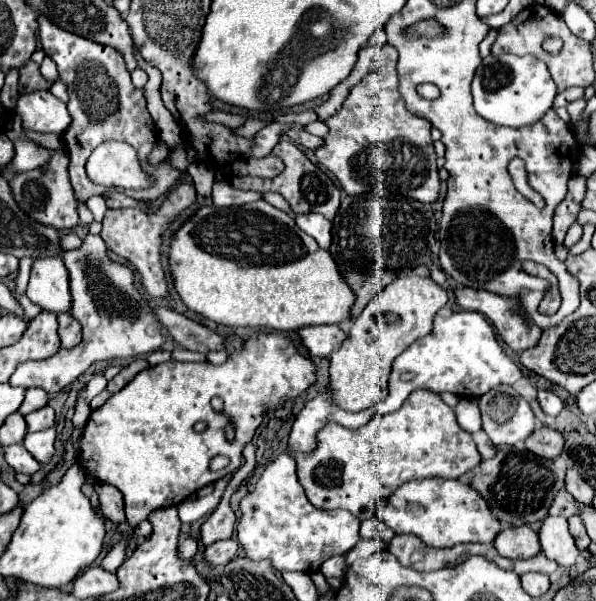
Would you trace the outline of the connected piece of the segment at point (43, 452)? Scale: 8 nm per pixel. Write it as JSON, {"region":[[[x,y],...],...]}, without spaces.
{"region":[[[46,429],[46,431],[36,431],[36,433],[26,433],[26,439],[22,441],[22,445],[30,451],[30,455],[38,463],[44,465],[54,455],[54,439],[56,439],[56,431]]]}

